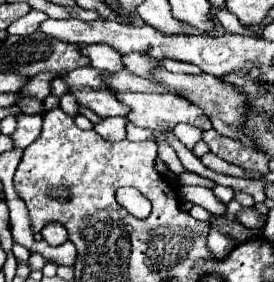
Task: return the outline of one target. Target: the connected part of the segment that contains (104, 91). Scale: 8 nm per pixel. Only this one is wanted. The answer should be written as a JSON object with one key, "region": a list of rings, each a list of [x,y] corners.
{"region":[[[93,66],[77,68],[71,70],[69,74],[63,76],[69,94],[77,98],[79,106],[91,108],[97,116],[107,118],[107,116],[127,116],[125,104],[117,102],[113,94],[109,94],[109,86],[101,82],[101,70],[93,70]]]}

